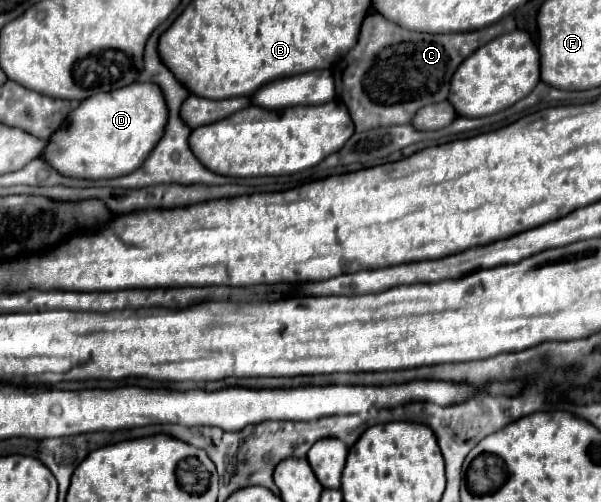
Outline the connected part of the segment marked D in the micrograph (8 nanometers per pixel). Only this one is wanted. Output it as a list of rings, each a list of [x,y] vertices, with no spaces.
[[[133,83],[81,101],[67,131],[51,137],[43,159],[59,173],[81,179],[111,179],[135,171],[157,147],[167,123],[167,103],[155,83]]]

